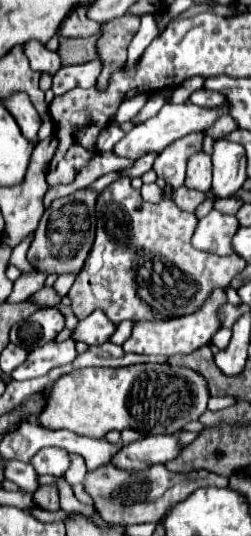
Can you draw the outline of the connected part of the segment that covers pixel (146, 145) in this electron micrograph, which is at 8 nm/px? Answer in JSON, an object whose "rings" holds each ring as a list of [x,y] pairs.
{"rings":[[[225,102],[223,106],[219,106],[219,110],[203,110],[201,106],[195,106],[195,104],[165,104],[157,116],[149,118],[147,122],[135,126],[115,148],[113,152],[119,154],[119,156],[129,156],[129,158],[141,158],[143,154],[147,152],[161,152],[165,146],[169,146],[171,142],[199,130],[199,132],[205,132],[207,126],[211,126],[219,116],[225,116],[231,112],[231,104]]]}

